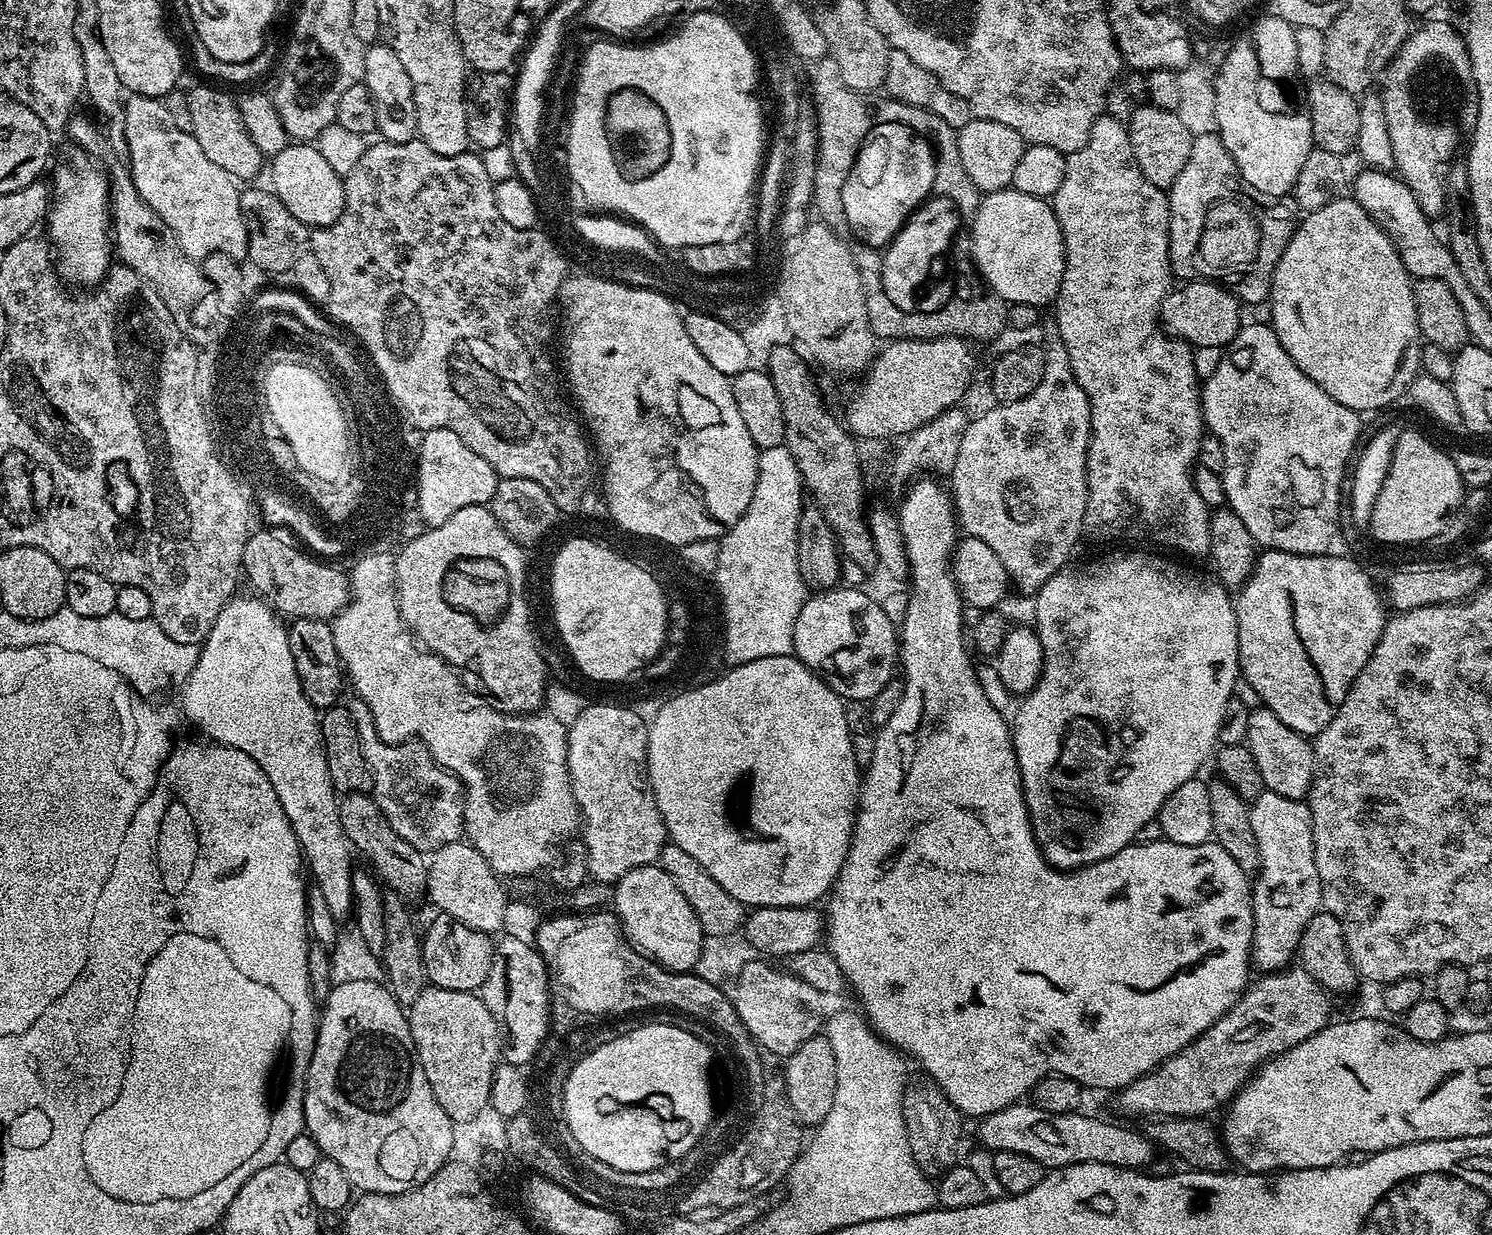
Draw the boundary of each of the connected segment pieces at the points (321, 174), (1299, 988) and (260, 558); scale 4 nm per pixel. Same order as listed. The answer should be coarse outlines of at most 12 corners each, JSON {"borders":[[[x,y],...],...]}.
{"borders":[[[315,143],[271,157],[271,191],[309,229],[338,222],[344,181]],[[1302,966],[1259,978],[1194,1042],[1119,1089],[1139,1118],[1219,1113],[1333,1023]],[[276,530],[253,531],[246,580],[281,617],[331,621],[350,580]]]}

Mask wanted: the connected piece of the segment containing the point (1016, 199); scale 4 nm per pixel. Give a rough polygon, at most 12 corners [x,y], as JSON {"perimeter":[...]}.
{"perimeter":[[989,192],[971,254],[1008,304],[1051,305],[1064,239],[1048,200]]}

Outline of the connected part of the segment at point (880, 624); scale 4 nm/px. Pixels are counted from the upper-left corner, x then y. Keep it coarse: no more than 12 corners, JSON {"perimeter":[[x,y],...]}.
{"perimeter":[[859,587],[809,595],[792,651],[845,701],[898,668],[898,628]]}

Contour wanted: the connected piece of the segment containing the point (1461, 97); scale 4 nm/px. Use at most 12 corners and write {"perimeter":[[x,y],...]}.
{"perimeter":[[1425,19],[1379,81],[1395,171],[1425,214],[1476,124],[1465,37]]}

